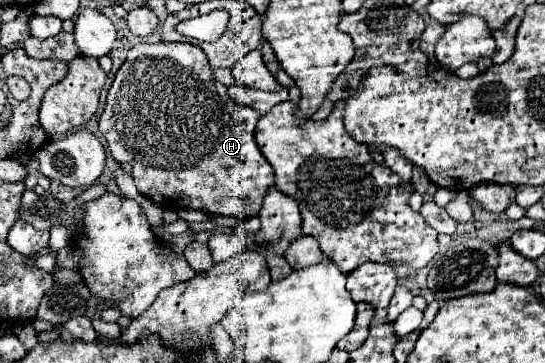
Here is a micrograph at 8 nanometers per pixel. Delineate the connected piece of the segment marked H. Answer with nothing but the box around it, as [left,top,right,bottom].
[100,41,274,221]

